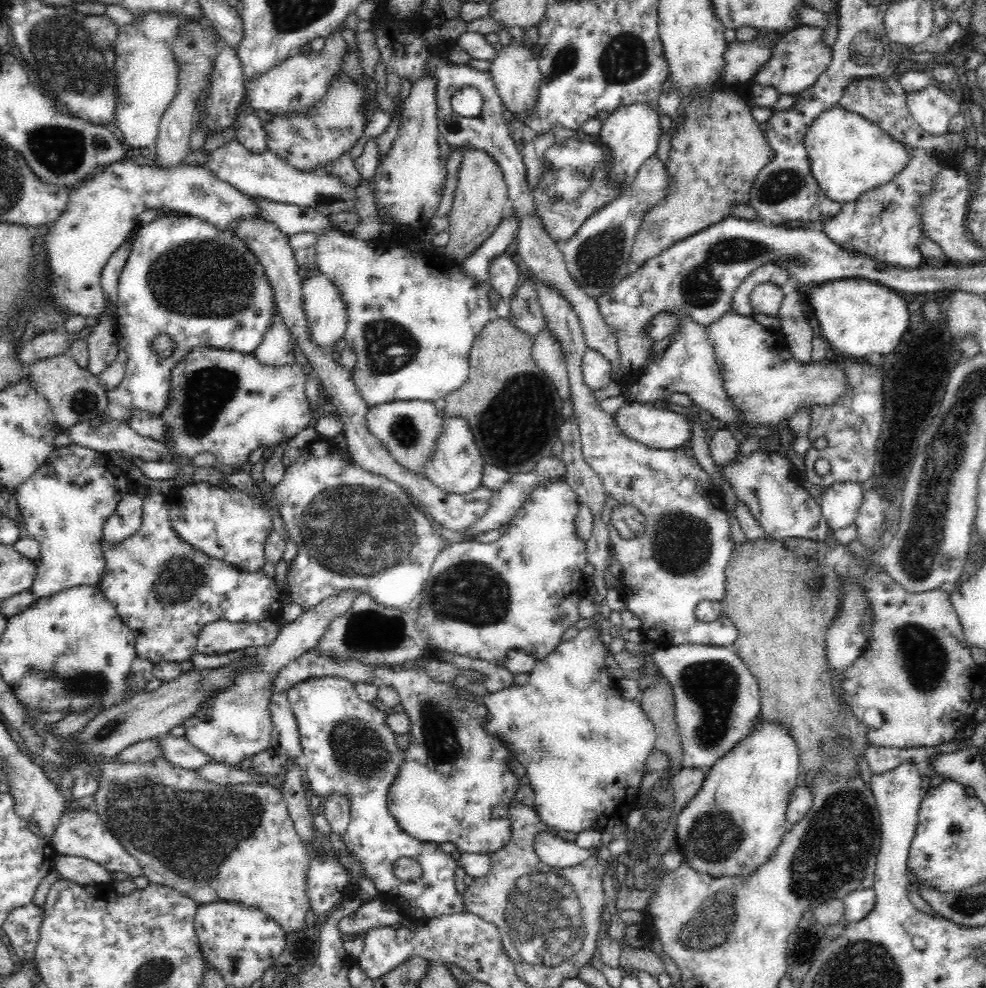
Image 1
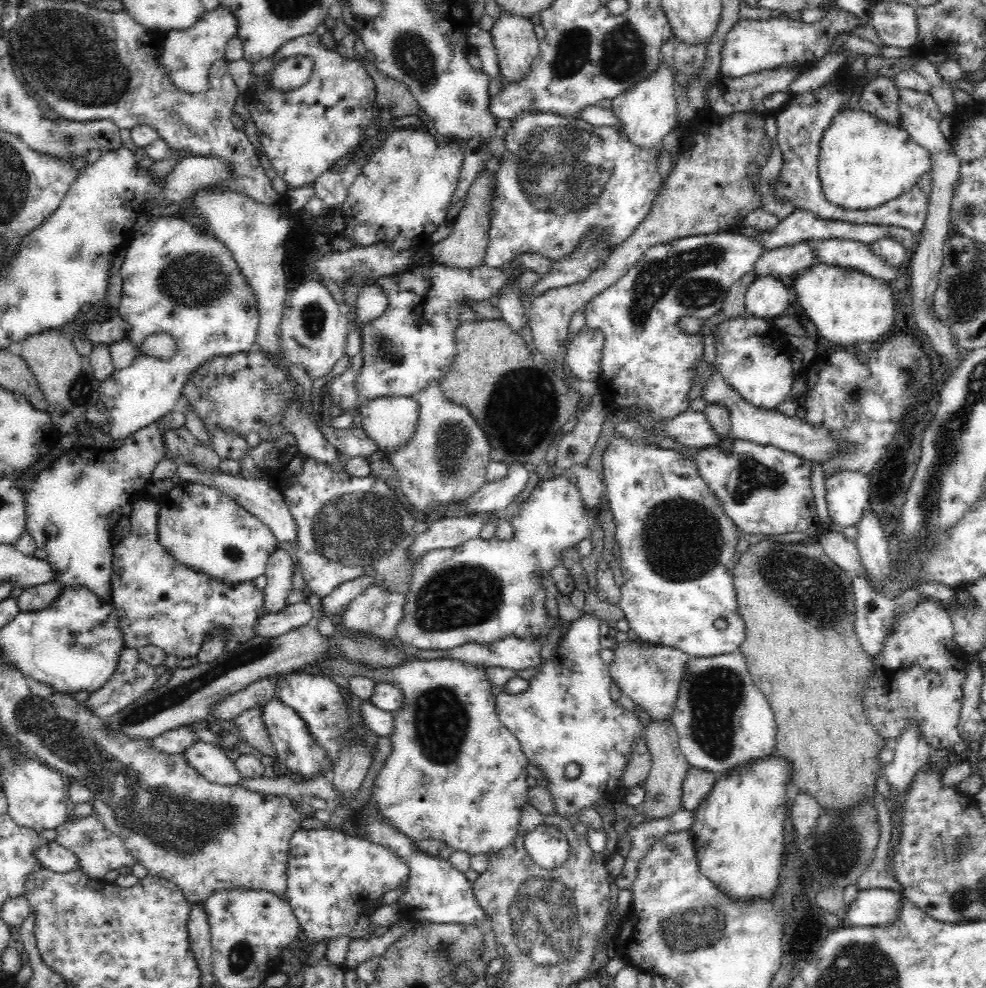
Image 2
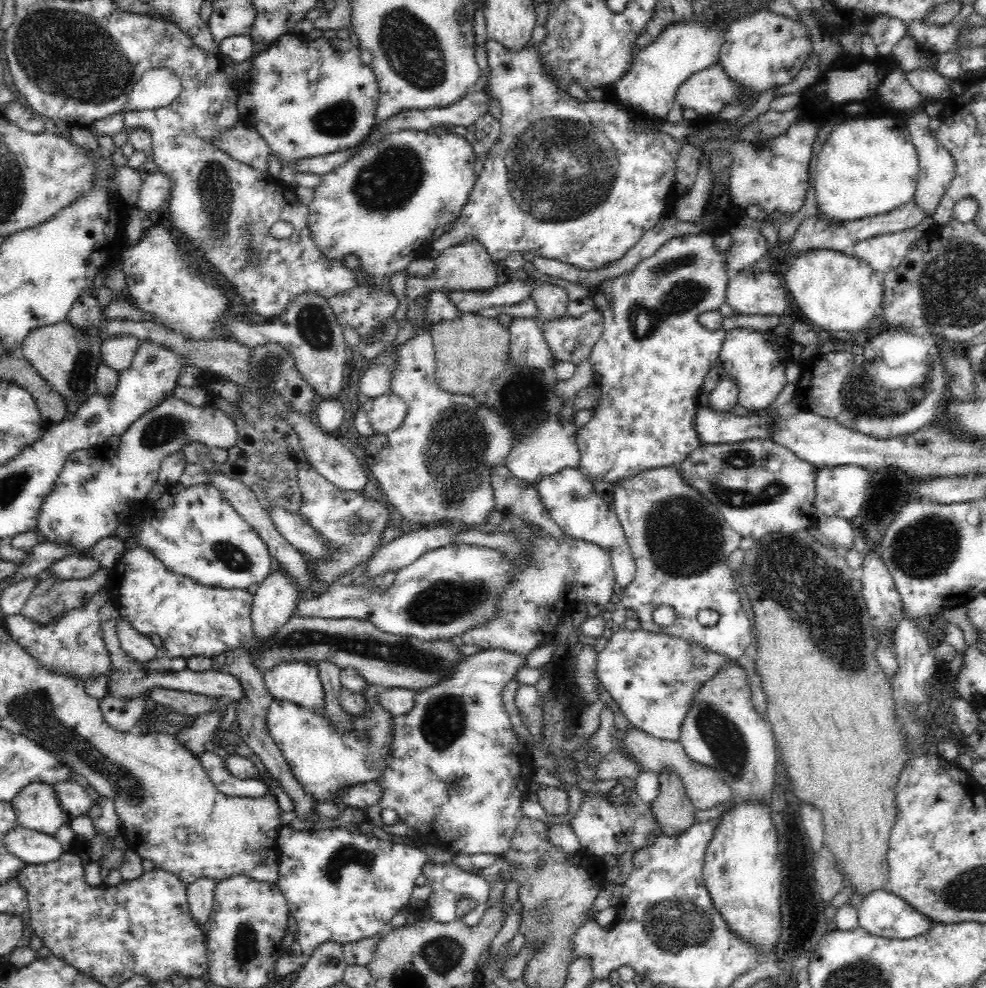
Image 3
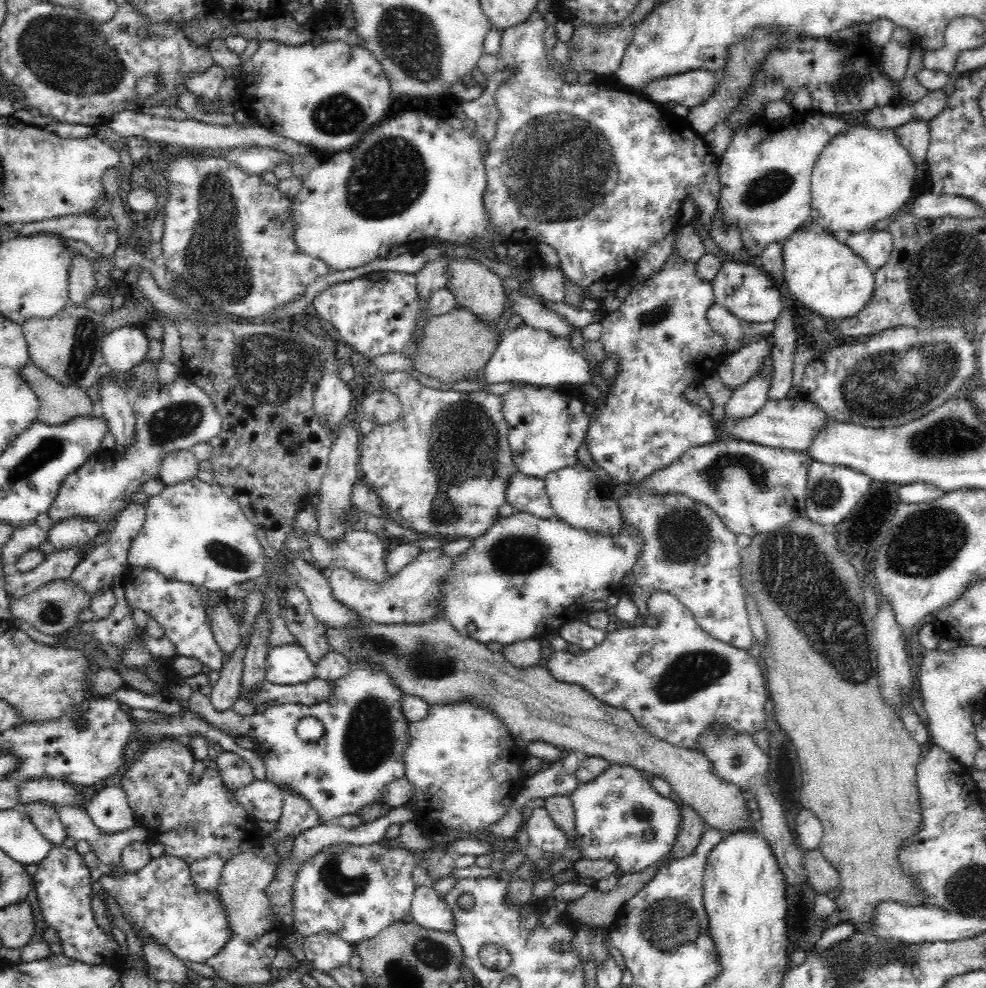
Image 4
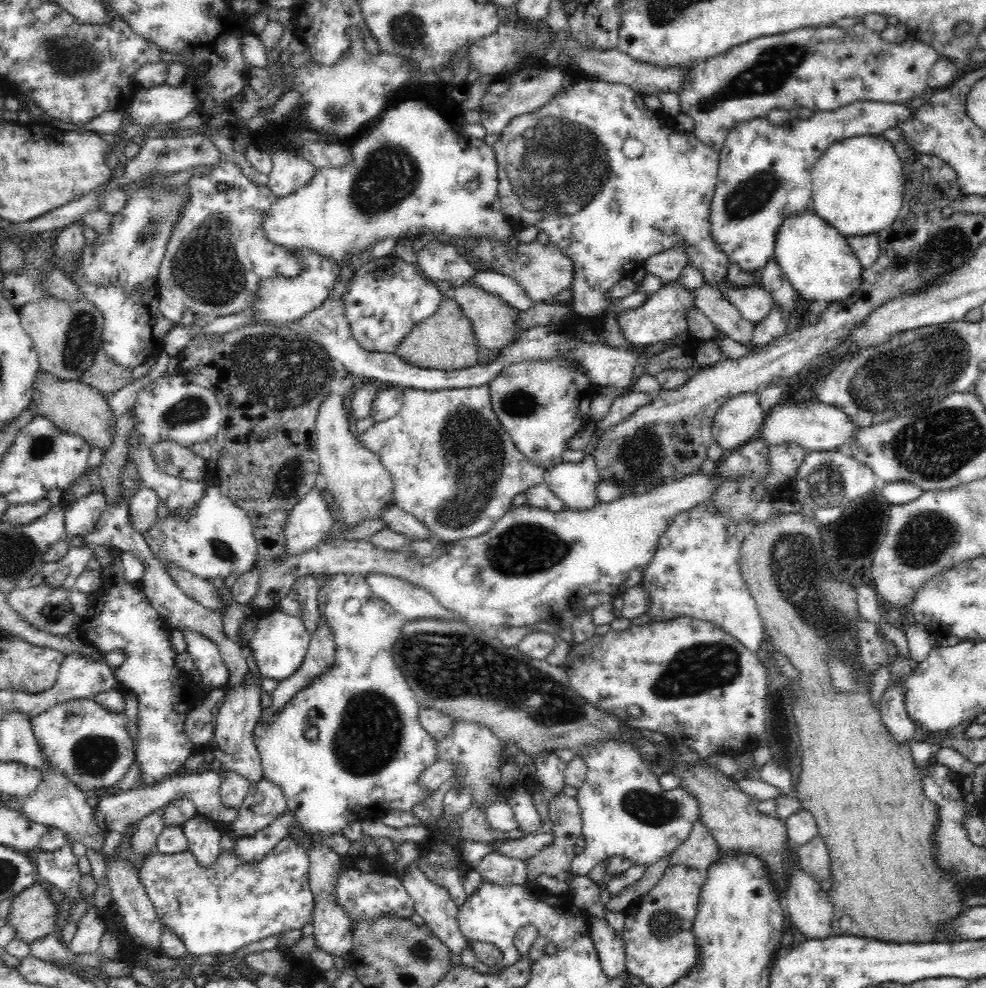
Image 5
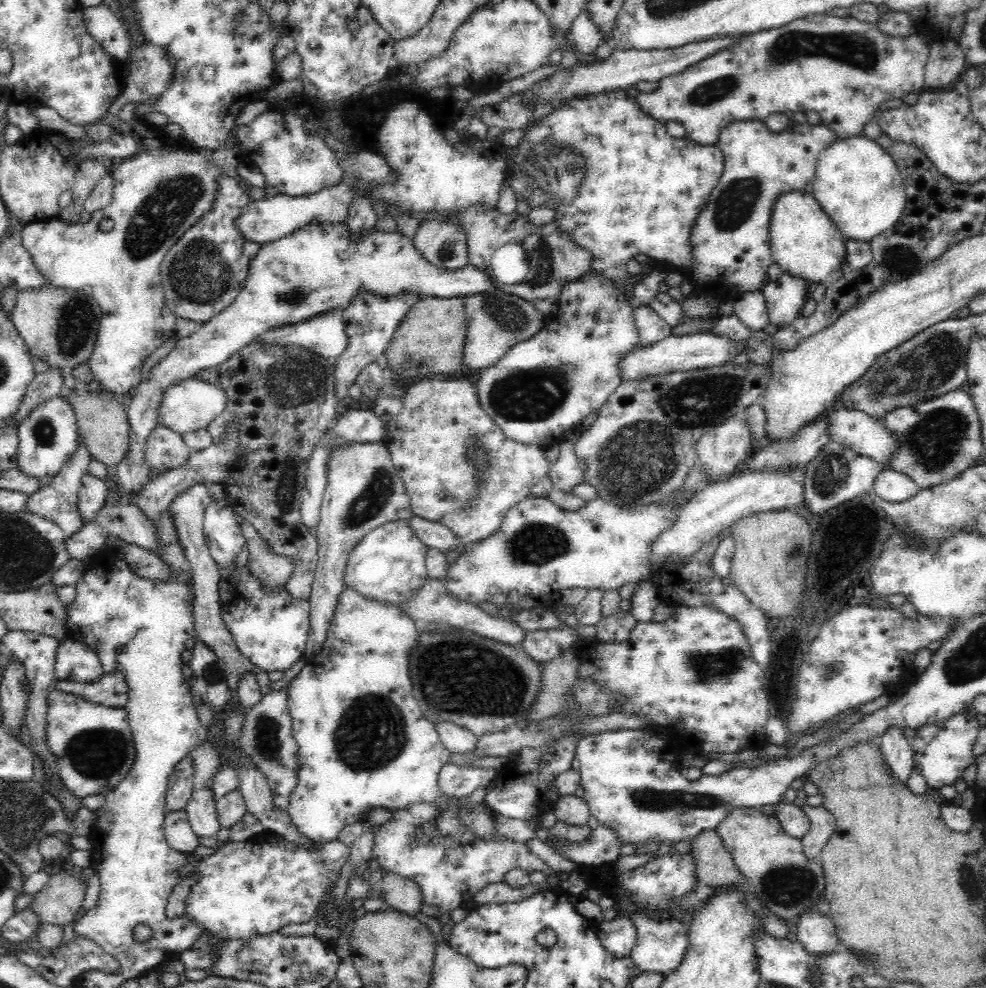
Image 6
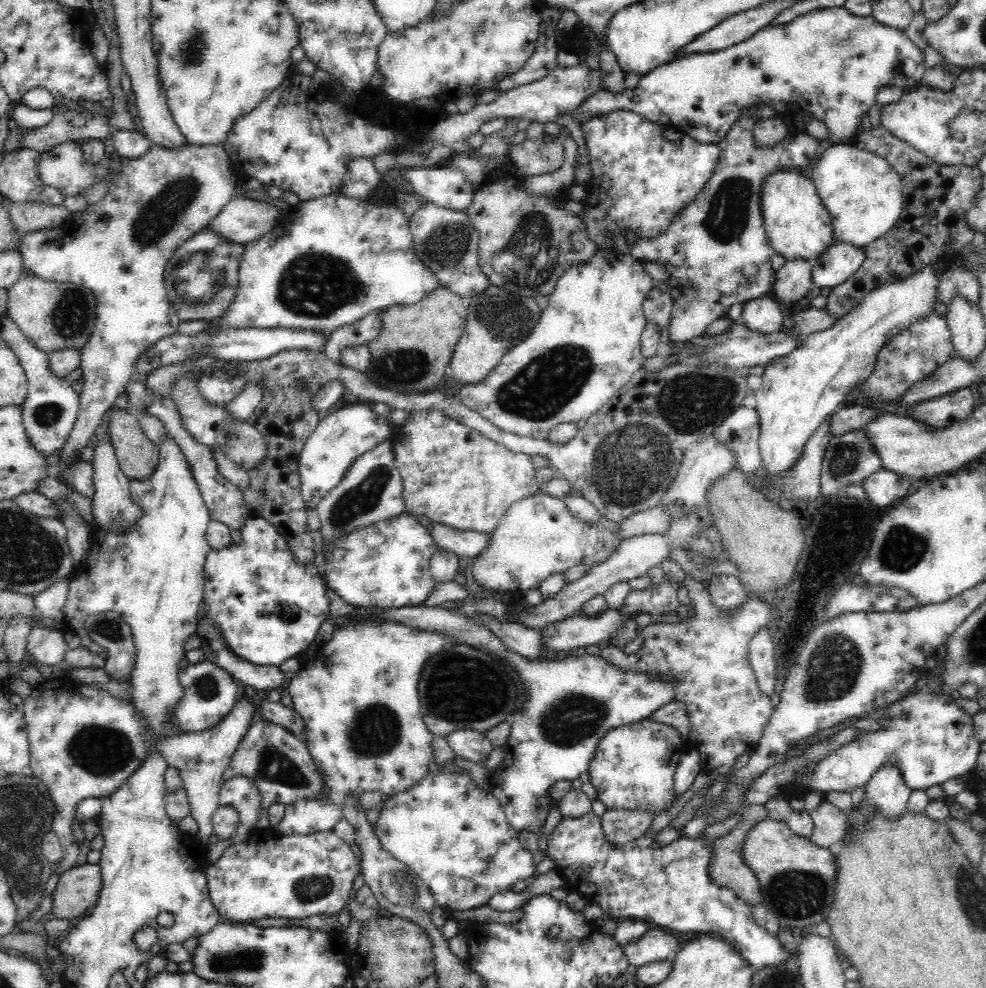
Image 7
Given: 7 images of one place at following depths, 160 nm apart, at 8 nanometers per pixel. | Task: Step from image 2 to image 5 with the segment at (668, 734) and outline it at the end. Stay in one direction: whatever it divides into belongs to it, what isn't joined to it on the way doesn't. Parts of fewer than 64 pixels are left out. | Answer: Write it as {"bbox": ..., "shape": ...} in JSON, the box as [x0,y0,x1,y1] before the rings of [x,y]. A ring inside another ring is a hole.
{"bbox":[668,819,721,871],"shape":[[[700,819],[691,825],[688,838],[683,840],[668,856],[670,866],[685,865],[706,871],[720,859],[721,850],[711,832]]]}

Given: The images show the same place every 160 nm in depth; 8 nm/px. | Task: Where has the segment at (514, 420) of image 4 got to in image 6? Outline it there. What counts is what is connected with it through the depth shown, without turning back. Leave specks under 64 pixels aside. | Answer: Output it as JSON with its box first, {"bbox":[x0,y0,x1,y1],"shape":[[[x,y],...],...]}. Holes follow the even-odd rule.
{"bbox":[475,273,638,450],"shape":[[[585,273],[582,277],[575,281],[570,281],[564,284],[561,288],[562,294],[558,300],[554,300],[554,307],[552,308],[551,315],[547,318],[545,325],[536,333],[536,336],[530,337],[528,340],[523,340],[518,344],[508,349],[508,352],[494,364],[485,368],[477,382],[475,382],[475,390],[477,391],[477,400],[479,400],[481,408],[486,411],[489,418],[497,424],[498,427],[504,431],[505,436],[510,441],[516,441],[522,444],[535,444],[543,450],[548,449],[556,442],[560,442],[566,437],[568,432],[571,432],[575,426],[581,423],[586,416],[590,416],[592,412],[596,412],[608,400],[608,396],[619,387],[620,370],[618,368],[620,356],[631,352],[632,348],[636,347],[638,342],[638,333],[636,333],[636,325],[632,319],[632,310],[634,306],[630,306],[626,302],[626,290],[624,288],[614,288],[608,279],[600,279],[600,276],[590,275]]]}

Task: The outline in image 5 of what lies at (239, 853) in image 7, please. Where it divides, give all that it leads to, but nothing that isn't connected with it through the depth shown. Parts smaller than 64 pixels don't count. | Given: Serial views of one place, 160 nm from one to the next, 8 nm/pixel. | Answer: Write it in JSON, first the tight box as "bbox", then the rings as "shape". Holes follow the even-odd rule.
{"bbox":[137,828,370,960],"shape":[[[304,828],[301,830],[304,833],[302,838],[286,837],[270,854],[255,865],[242,863],[232,853],[224,852],[214,864],[208,864],[208,868],[202,868],[196,861],[196,856],[188,850],[174,854],[160,854],[153,851],[147,856],[144,866],[137,869],[138,879],[152,901],[158,921],[164,926],[164,930],[172,931],[184,943],[186,952],[190,954],[189,957],[194,960],[206,960],[230,955],[247,944],[258,942],[274,934],[288,932],[288,930],[300,930],[302,925],[312,922],[311,911],[314,901],[309,885],[310,856],[308,853],[314,845],[324,846],[346,857],[349,856],[351,848],[358,852],[370,839],[364,833],[360,839],[350,840],[341,831],[324,836],[324,834],[310,834]]]}

